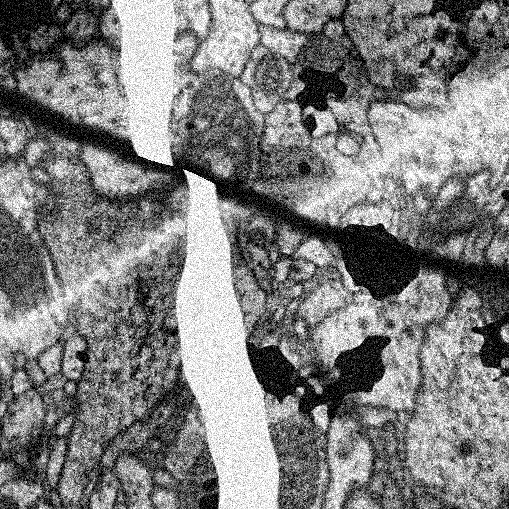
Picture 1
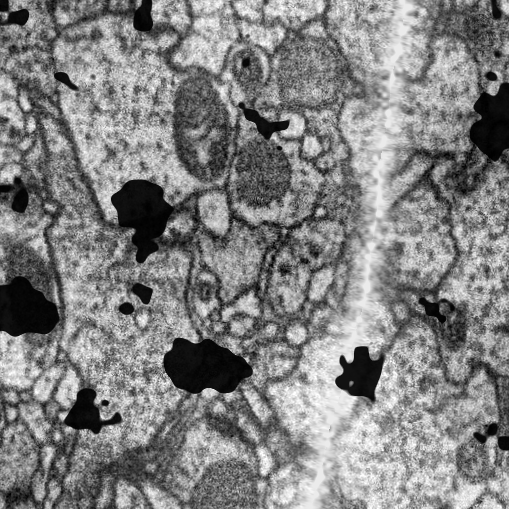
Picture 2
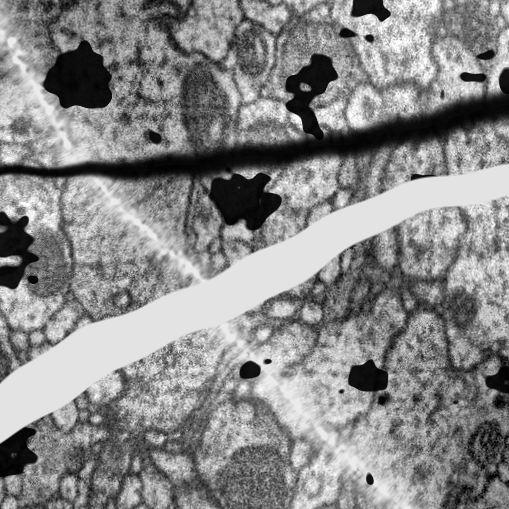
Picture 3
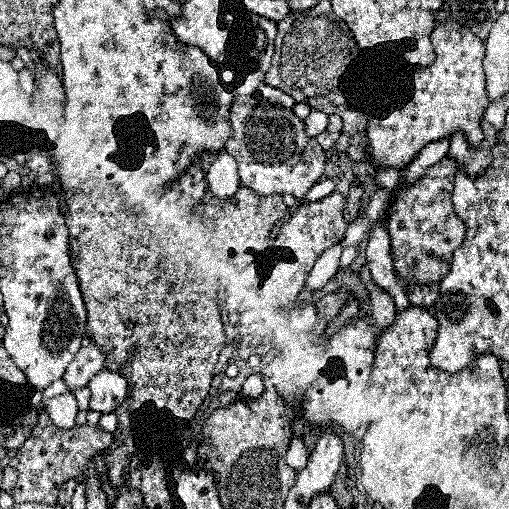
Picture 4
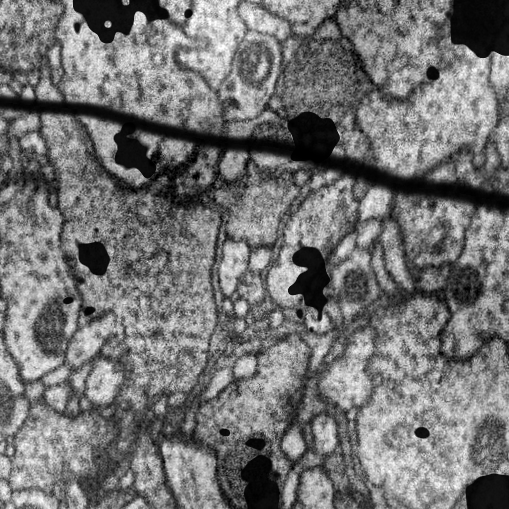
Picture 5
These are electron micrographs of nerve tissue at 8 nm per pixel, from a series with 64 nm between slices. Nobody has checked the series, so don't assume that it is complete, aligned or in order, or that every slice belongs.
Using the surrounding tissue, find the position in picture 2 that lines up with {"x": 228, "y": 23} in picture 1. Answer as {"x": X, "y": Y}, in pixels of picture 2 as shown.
{"x": 209, "y": 23}

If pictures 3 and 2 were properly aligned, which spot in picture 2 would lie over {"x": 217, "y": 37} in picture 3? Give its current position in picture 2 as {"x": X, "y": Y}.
{"x": 212, "y": 55}

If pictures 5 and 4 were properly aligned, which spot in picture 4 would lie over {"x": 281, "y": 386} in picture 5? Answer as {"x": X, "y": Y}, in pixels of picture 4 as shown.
{"x": 287, "y": 402}

